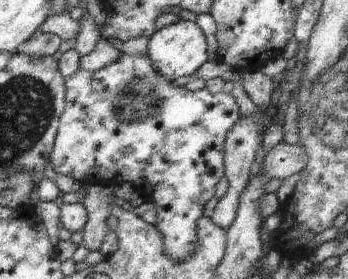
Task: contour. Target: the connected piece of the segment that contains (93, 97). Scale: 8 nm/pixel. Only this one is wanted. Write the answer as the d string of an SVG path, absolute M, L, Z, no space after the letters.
M121 53L119 61L111 63L99 70L86 71L79 68L70 78L66 78L67 103L66 110L62 113L61 122L58 127L58 137L54 145L54 153L51 154L51 163L57 174L74 177L78 182L90 186L94 183L109 182L113 185L120 185L125 181L131 181L136 186L143 183L150 183L152 191L152 201L156 208L156 221L154 223L166 239L166 250L168 254L176 260L189 259L198 246L197 222L203 217L205 205L209 199L215 197L215 187L217 183L226 176L226 141L234 125L240 120L241 111L239 103L228 93L211 93L207 88L201 91L189 91L185 86L176 87L175 83L161 75L153 65L148 53L142 55L127 55Z

